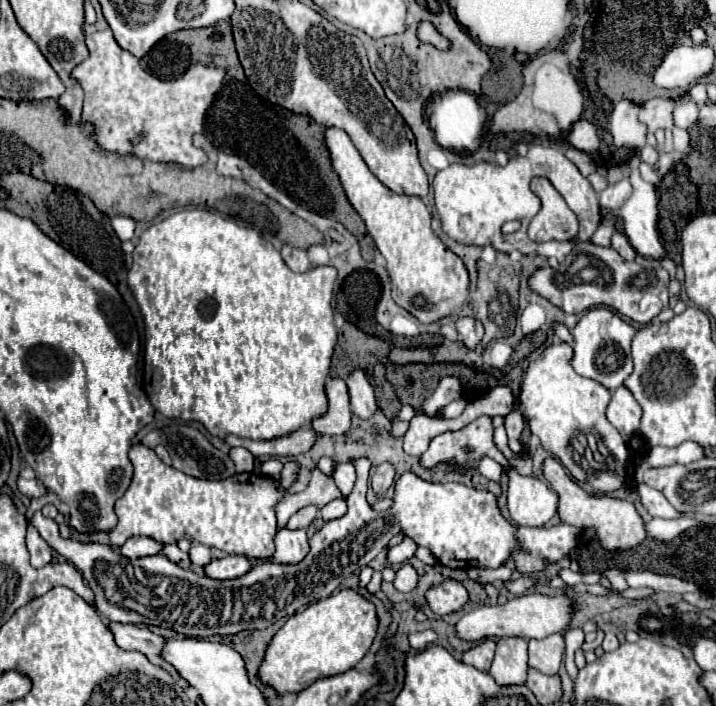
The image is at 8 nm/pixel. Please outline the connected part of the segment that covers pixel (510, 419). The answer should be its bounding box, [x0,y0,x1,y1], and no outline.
[505,410,527,454]

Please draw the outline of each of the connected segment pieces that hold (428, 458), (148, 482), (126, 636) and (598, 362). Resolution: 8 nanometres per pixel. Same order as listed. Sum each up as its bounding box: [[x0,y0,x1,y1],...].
[[419,416,505,474],[109,444,301,560],[109,622,187,688],[571,307,635,392]]

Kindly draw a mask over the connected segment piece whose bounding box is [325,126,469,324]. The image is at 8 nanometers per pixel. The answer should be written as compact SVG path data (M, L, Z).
M325 128L325 146L331 156L331 166L337 172L347 200L355 212L363 218L369 236L375 245L373 270L381 281L388 280L393 286L393 300L411 312L423 324L437 322L449 316L455 308L465 306L469 276L459 256L447 250L439 236L431 228L431 214L419 196L401 196L383 186L367 168L359 150L351 142L345 130Z

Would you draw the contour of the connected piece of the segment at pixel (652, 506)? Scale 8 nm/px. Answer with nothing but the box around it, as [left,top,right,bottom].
[637,484,681,518]

